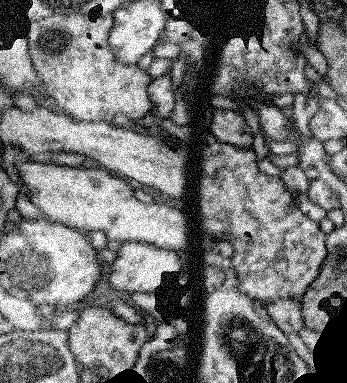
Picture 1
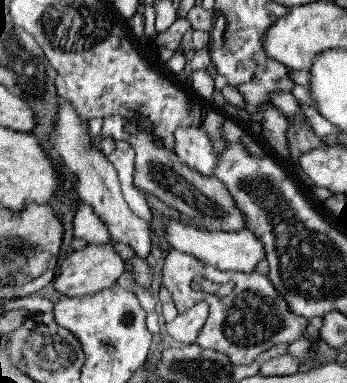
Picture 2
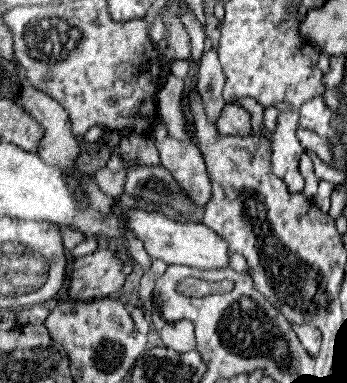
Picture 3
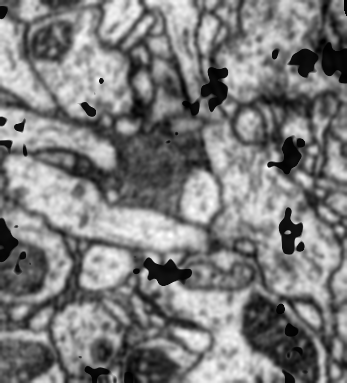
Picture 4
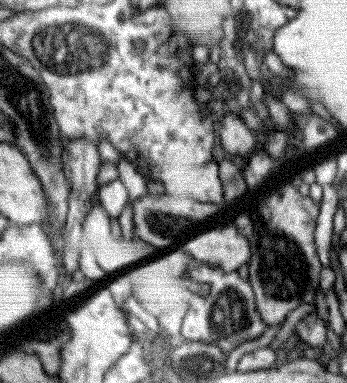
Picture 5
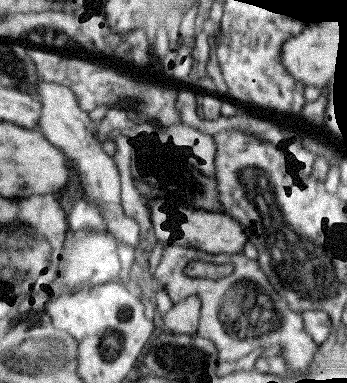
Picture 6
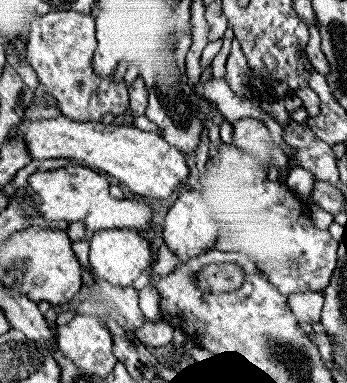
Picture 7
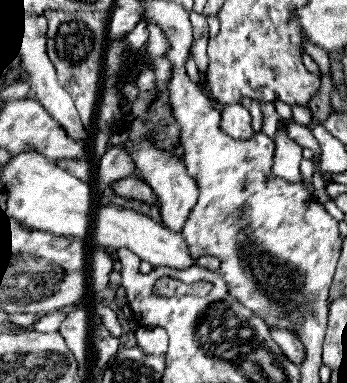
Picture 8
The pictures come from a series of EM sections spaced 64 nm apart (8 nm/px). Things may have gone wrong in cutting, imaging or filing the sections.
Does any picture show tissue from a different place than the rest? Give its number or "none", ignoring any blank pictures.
none

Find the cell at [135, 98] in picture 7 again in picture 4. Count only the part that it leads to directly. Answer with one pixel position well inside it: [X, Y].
[142, 81]

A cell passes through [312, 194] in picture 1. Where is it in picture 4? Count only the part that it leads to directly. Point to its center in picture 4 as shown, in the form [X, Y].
[343, 205]

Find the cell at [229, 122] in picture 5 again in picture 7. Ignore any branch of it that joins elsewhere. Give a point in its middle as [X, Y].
[249, 135]

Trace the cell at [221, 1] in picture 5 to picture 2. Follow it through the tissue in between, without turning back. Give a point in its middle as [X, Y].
[198, 17]

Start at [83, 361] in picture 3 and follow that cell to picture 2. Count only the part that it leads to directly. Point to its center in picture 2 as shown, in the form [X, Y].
[111, 326]

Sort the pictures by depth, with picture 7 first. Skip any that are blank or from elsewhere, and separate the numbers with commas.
7, 1, 4, 8, 3, 6, 2, 5

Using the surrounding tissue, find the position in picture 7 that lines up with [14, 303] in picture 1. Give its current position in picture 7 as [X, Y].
[4, 304]

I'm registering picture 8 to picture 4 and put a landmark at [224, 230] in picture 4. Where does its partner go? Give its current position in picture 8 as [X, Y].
[194, 244]

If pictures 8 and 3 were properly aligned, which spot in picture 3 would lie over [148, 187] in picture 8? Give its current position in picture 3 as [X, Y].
[170, 181]

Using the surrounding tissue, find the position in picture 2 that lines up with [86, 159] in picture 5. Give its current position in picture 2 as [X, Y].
[88, 130]

